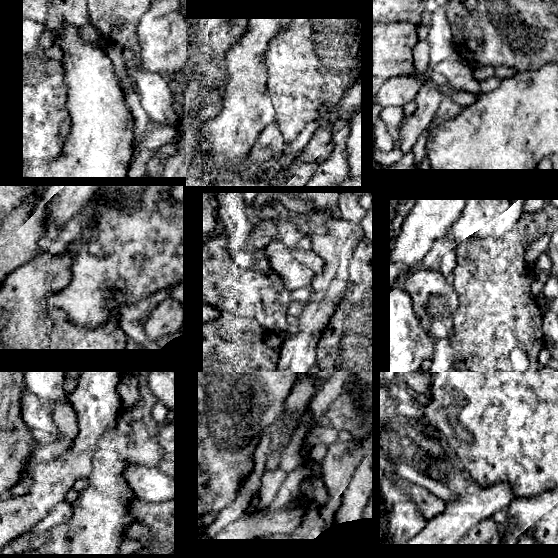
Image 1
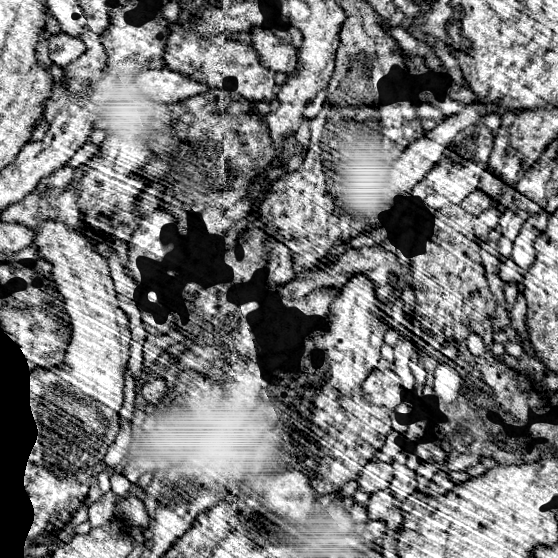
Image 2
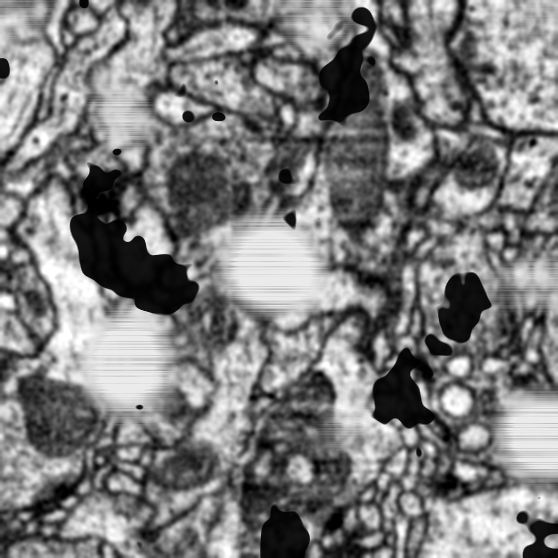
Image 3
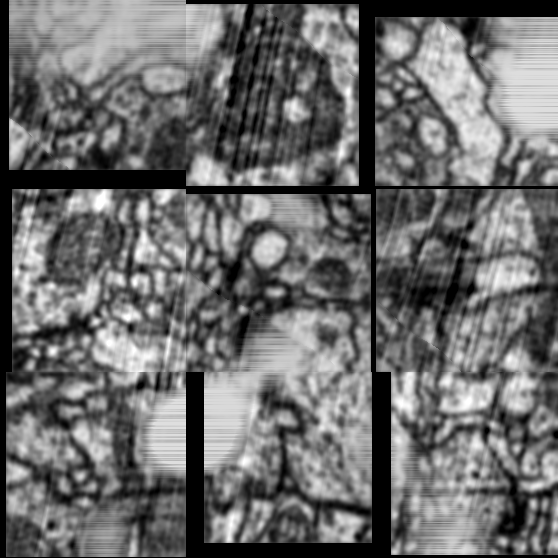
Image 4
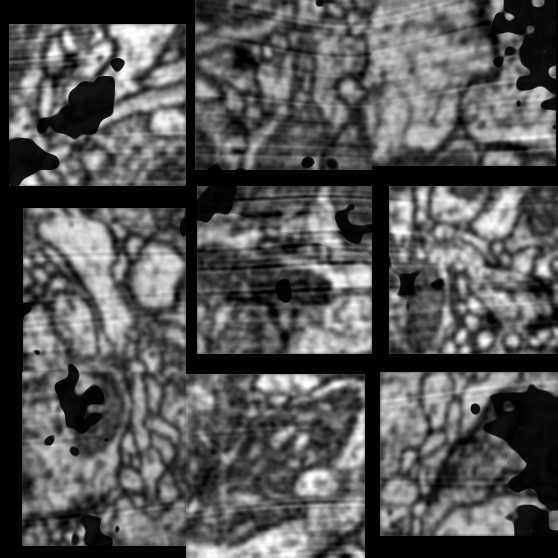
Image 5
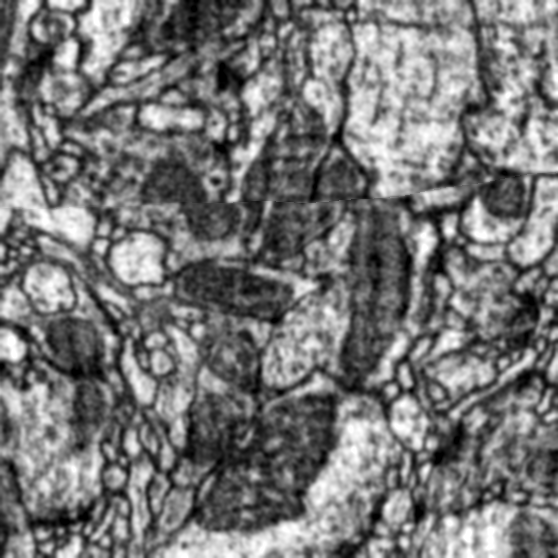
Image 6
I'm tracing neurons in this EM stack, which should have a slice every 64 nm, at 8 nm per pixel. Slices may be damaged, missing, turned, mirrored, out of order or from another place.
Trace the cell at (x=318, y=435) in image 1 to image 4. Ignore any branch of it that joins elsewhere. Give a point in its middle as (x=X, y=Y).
(x=140, y=284)

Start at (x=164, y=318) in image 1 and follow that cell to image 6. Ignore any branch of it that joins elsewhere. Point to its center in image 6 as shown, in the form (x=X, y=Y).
(x=395, y=510)

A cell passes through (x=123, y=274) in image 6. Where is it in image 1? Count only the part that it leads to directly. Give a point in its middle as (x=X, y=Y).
(x=166, y=43)

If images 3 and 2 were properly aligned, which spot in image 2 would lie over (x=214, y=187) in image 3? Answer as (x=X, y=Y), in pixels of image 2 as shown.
(x=204, y=167)

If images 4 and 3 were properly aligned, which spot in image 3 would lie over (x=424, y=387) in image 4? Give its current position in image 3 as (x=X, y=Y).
(x=420, y=197)

